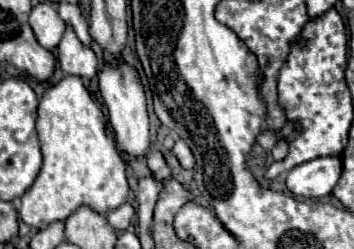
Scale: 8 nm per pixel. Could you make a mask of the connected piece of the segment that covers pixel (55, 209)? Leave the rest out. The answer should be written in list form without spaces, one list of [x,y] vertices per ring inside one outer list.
[[[66,75],[44,91],[38,103],[36,131],[44,165],[32,187],[22,195],[18,213],[26,225],[44,229],[52,221],[64,221],[80,205],[88,205],[106,215],[128,199],[130,187],[126,163],[116,149],[114,135],[110,143],[108,121],[86,89],[82,77]]]

